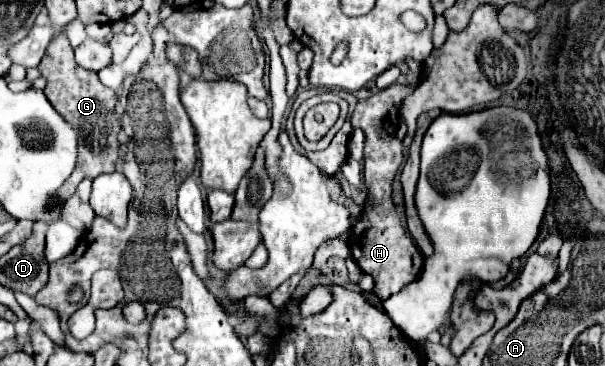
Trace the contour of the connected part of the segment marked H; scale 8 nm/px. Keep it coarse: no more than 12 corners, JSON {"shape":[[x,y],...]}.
{"shape":[[392,84],[360,100],[372,212],[352,226],[350,256],[380,300],[418,280],[424,256],[392,204],[404,160]]}

